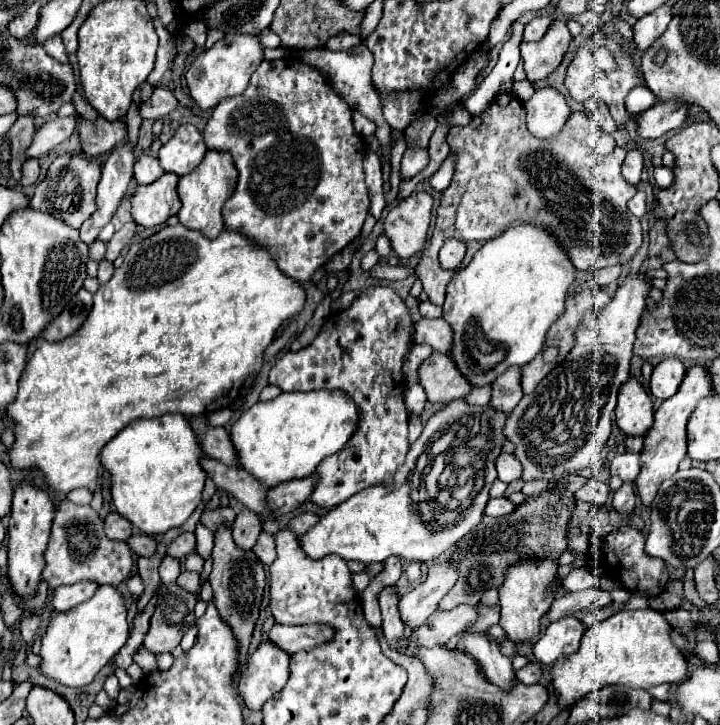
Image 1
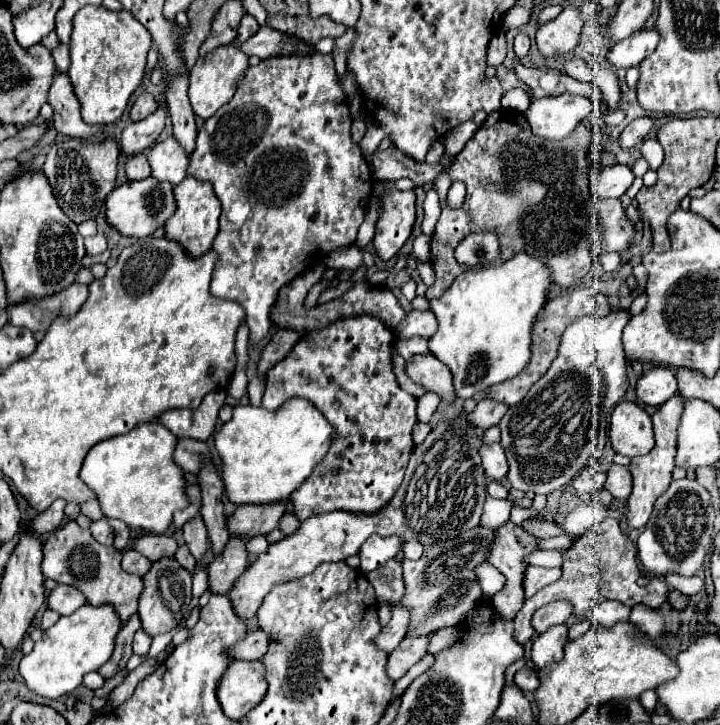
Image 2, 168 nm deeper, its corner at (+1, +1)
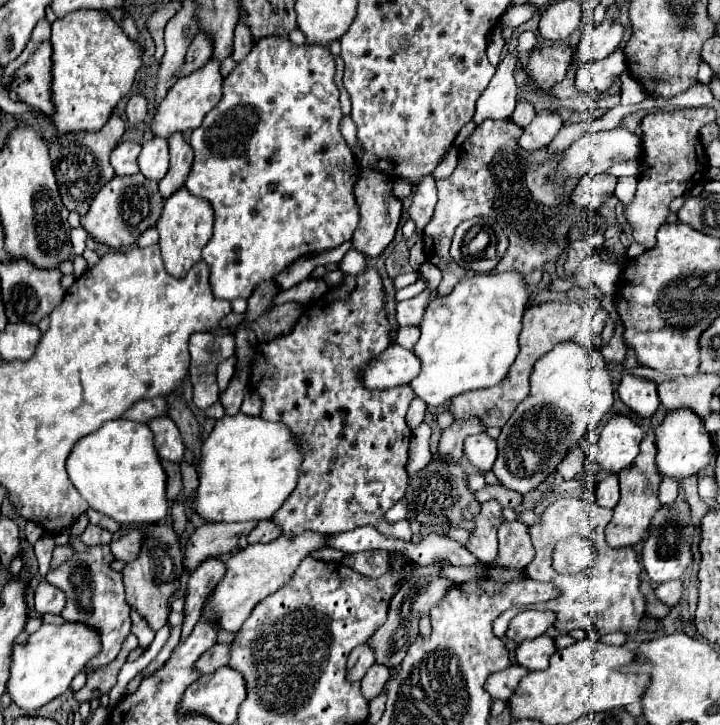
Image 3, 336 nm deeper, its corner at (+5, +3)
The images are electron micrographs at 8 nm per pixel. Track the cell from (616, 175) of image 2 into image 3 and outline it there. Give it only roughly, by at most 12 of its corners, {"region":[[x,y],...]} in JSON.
{"region":[[609,173],[585,175],[571,193],[577,207],[601,209],[617,187]]}

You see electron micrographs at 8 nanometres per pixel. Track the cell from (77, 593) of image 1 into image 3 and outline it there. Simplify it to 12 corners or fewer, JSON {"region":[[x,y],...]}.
{"region":[[49,583],[35,591],[35,611],[61,613],[65,593]]}

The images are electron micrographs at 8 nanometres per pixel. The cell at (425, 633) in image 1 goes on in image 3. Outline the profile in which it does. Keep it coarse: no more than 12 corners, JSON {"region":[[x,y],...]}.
{"region":[[377,663],[361,679],[369,701],[381,693],[391,669]]}

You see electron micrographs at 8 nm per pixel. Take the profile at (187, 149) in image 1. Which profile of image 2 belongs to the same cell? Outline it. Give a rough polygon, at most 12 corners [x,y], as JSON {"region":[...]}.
{"region":[[173,137],[147,157],[151,177],[177,185],[187,177],[189,155]]}

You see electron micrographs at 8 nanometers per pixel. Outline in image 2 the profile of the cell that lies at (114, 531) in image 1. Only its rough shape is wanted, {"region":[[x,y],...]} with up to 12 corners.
{"region":[[105,517],[91,523],[91,535],[103,545],[113,545],[113,529]]}

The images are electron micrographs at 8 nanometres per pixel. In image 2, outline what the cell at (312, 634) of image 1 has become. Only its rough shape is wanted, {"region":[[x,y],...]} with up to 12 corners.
{"region":[[263,631],[247,633],[227,649],[231,659],[255,661],[269,649]]}

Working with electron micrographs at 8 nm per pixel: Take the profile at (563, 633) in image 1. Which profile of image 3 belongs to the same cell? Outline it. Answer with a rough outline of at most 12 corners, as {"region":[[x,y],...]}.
{"region":[[549,635],[523,641],[515,651],[519,665],[537,671],[549,667],[557,651]]}

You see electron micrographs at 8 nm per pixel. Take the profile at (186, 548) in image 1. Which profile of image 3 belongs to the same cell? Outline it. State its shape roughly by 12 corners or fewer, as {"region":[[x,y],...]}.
{"region":[[141,527],[111,541],[115,559],[139,557],[145,533]]}

